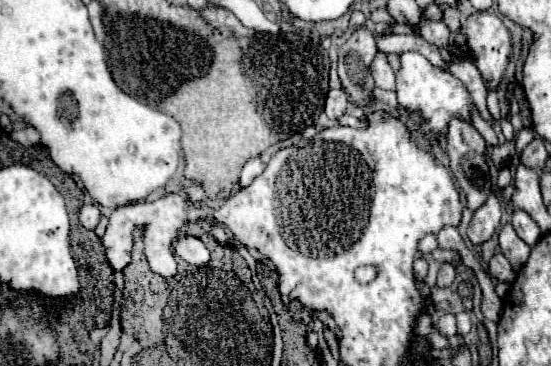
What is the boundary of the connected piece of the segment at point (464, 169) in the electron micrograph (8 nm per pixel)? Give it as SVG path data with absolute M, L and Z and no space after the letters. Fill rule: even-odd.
M460 115L450 119L448 133L446 133L446 151L450 155L450 169L456 175L460 189L466 195L468 209L472 211L482 207L482 203L490 195L490 175L488 175L488 167L484 161L484 147L486 147L486 141L482 139L482 135L476 131L476 127L470 121L466 121Z

